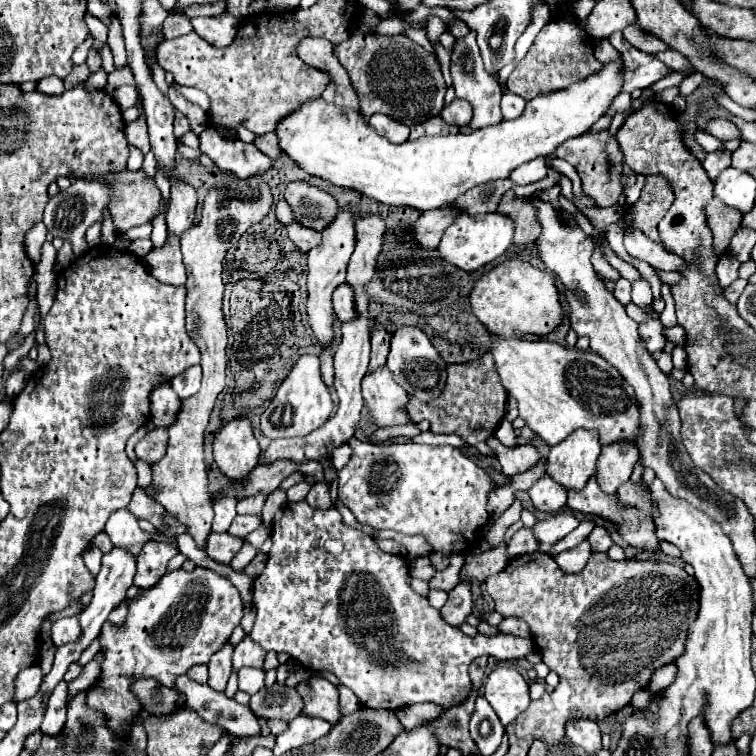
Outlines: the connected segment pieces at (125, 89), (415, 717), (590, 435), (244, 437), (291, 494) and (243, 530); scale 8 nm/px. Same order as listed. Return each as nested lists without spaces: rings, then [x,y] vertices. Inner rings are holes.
[[[122,85],[116,89],[116,95],[114,95],[114,101],[126,109],[126,107],[134,107],[136,105],[136,89],[134,87],[128,87],[128,85]]]
[[[418,703],[418,705],[410,705],[410,707],[396,711],[396,715],[406,729],[412,729],[412,727],[418,727],[420,723],[424,723],[424,721],[436,719],[442,711],[444,709],[436,703]]]
[[[572,431],[564,443],[550,449],[546,473],[568,489],[582,489],[588,477],[596,471],[600,449],[596,431]]]
[[[236,417],[228,421],[214,435],[214,459],[220,471],[230,481],[246,479],[256,467],[260,457],[260,445],[254,437],[252,423],[248,417]]]
[[[306,481],[295,484],[287,490],[287,499],[289,502],[302,501],[306,498],[306,495],[308,494],[310,489],[311,485]]]
[[[236,515],[236,519],[232,521],[228,533],[236,535],[236,537],[246,537],[254,529],[258,529],[260,523],[262,523],[262,519],[258,515]]]

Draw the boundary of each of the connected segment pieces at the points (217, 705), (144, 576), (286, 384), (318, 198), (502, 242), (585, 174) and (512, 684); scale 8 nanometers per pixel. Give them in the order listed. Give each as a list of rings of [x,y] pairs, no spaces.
[[[180,675],[180,679],[176,679],[176,687],[186,695],[184,705],[196,711],[208,723],[224,727],[236,737],[260,735],[258,719],[246,705],[240,705],[234,699],[228,699],[224,693],[212,691],[212,687],[200,685],[186,675]]]
[[[150,539],[142,553],[138,555],[138,573],[136,573],[136,585],[138,587],[152,587],[160,581],[160,577],[166,573],[166,565],[172,557],[176,557],[178,545],[174,541],[156,541]]]
[[[304,355],[292,367],[288,377],[282,381],[278,393],[270,401],[268,409],[260,417],[260,431],[268,439],[282,439],[282,437],[304,437],[312,433],[316,427],[322,427],[334,411],[332,397],[328,387],[320,377],[320,361],[314,355]]]
[[[306,181],[288,183],[284,199],[292,205],[296,221],[316,231],[322,231],[338,213],[336,201],[326,191]]]
[[[484,213],[484,215],[460,215],[444,233],[438,251],[440,257],[450,261],[452,265],[464,269],[464,271],[474,271],[480,269],[482,265],[494,261],[500,257],[512,243],[514,235],[514,223],[508,215],[498,215],[498,213]]]
[[[600,131],[600,133],[584,133],[580,137],[574,137],[574,139],[568,139],[564,141],[558,149],[556,149],[556,155],[560,159],[566,159],[570,165],[576,167],[580,179],[582,179],[582,189],[586,195],[590,195],[598,207],[610,207],[610,205],[616,205],[620,193],[622,193],[622,187],[620,187],[620,173],[622,173],[622,153],[620,153],[620,147],[616,143],[614,137],[610,137],[606,131]]]
[[[496,667],[486,679],[484,697],[494,707],[502,725],[508,725],[530,705],[528,681],[516,669]]]

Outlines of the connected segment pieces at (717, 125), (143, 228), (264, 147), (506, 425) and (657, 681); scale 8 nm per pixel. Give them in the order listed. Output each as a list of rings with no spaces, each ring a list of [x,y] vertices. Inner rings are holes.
[[[717,118],[709,121],[704,131],[715,136],[722,143],[736,137],[740,137],[741,141],[743,140],[741,132],[737,126],[725,119],[720,120],[720,118]]]
[[[146,223],[144,225],[136,226],[124,231],[124,237],[128,239],[128,241],[132,242],[135,239],[149,239],[152,233],[152,223]]]
[[[266,133],[266,135],[258,135],[256,139],[256,147],[266,153],[272,159],[280,159],[284,155],[284,151],[280,151],[280,145],[276,143],[276,133]]]
[[[504,417],[502,421],[500,421],[500,425],[496,427],[496,437],[504,443],[504,445],[508,445],[508,447],[514,447],[516,445],[516,431],[514,431],[514,427],[512,427],[512,423]]]
[[[676,661],[660,667],[654,675],[652,675],[652,681],[648,685],[650,691],[660,691],[664,687],[668,687],[668,683],[672,683],[672,679],[676,677]]]

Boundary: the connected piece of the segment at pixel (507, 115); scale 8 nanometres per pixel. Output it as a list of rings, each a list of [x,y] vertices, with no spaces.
[[[506,91],[502,95],[502,115],[504,119],[516,119],[524,113],[524,107],[526,107],[526,101],[510,91]]]

